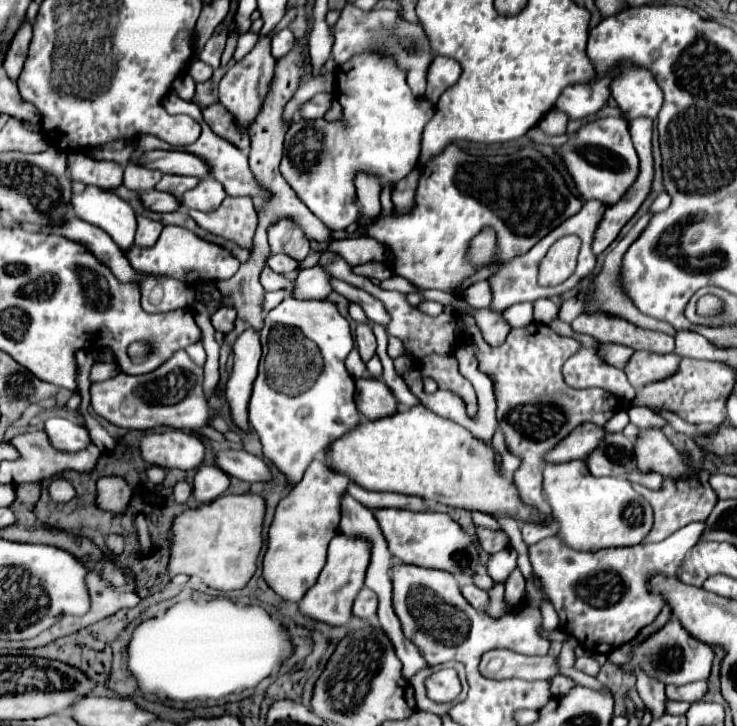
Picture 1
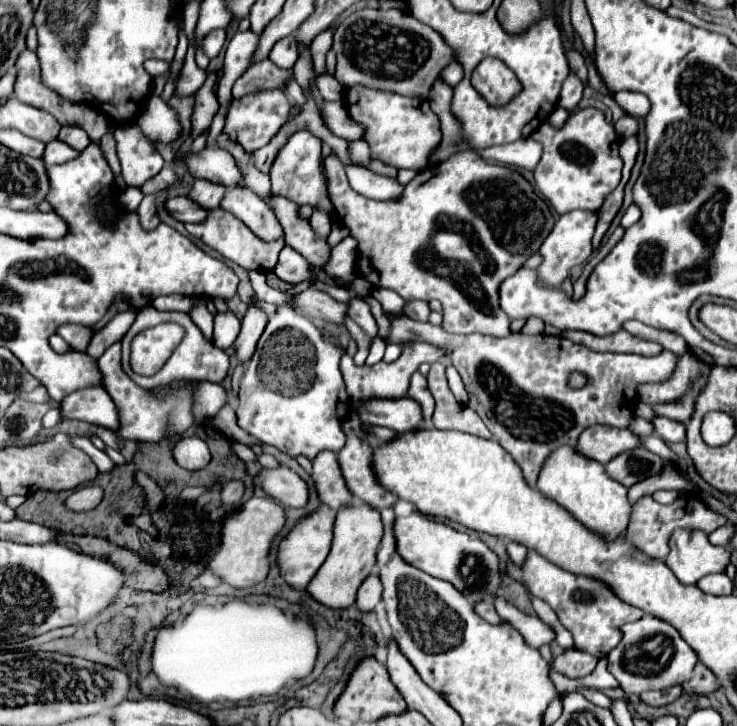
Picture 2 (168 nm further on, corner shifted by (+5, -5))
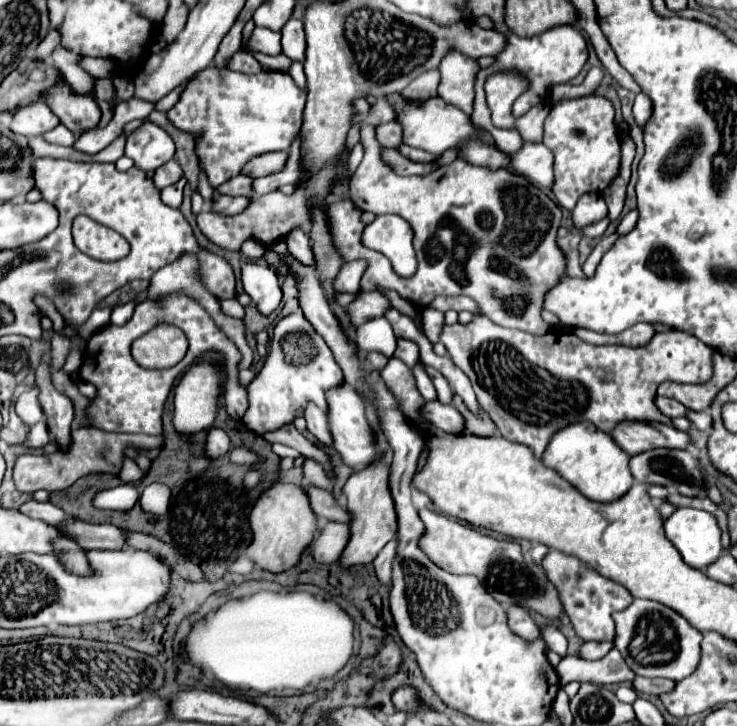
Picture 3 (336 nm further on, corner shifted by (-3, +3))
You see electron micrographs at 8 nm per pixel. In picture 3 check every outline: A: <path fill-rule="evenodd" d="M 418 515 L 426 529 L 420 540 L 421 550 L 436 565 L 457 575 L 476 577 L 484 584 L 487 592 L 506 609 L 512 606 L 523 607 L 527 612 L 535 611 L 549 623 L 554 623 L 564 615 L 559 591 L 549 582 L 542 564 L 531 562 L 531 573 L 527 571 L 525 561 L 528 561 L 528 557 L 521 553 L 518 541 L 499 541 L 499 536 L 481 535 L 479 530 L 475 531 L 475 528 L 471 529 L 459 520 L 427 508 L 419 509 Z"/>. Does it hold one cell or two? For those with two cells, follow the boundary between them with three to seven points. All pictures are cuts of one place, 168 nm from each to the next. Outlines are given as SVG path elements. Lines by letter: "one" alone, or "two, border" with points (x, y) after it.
A: one

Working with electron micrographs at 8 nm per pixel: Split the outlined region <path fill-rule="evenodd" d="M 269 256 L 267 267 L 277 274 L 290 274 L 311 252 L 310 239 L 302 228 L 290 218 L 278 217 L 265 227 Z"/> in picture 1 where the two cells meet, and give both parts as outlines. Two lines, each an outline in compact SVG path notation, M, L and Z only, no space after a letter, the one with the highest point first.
M278 217L265 227L269 252L271 255L288 254L291 258L302 262L311 252L310 239L302 228L290 218Z
M275 254L269 256L266 266L277 272L277 274L284 275L294 272L298 268L298 264L300 264L300 261L291 258L288 254Z

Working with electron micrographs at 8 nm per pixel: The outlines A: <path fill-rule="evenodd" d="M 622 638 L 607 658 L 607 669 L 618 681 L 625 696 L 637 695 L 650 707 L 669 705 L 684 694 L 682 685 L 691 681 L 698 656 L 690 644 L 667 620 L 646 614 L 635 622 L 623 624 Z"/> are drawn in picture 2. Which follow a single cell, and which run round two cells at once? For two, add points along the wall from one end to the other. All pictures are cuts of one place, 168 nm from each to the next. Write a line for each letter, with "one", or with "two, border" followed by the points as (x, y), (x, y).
A: two, border (681, 686), (675, 685), (662, 689), (651, 689), (637, 695)

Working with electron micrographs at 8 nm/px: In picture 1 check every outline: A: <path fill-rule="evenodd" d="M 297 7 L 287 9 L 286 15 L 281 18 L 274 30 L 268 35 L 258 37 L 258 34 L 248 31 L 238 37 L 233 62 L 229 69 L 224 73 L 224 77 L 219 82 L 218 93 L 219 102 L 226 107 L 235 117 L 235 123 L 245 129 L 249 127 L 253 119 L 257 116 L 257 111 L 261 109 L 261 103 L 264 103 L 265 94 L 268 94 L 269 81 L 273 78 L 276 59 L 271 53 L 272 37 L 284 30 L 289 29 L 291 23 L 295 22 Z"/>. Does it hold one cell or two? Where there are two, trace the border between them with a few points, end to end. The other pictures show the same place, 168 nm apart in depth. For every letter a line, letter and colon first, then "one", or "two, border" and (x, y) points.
A: two, border (259, 37), (240, 59), (233, 62)

